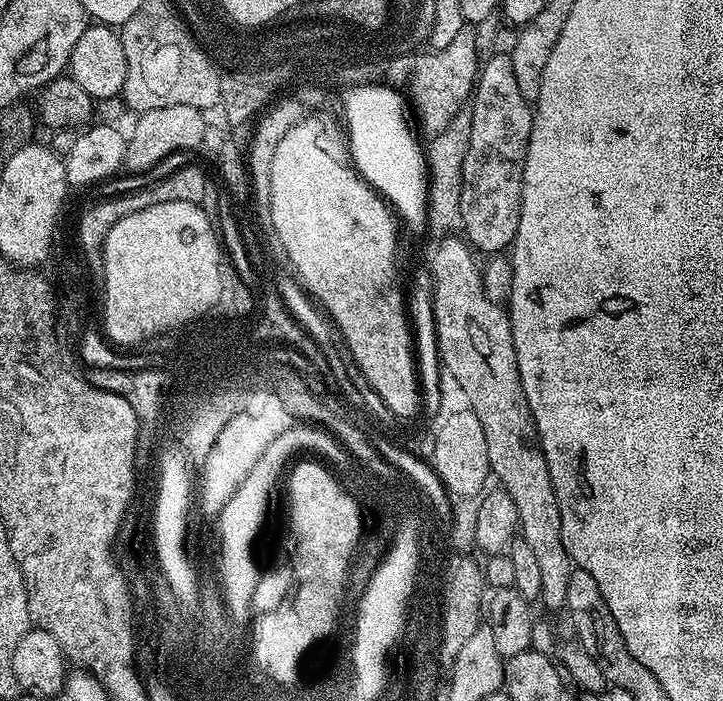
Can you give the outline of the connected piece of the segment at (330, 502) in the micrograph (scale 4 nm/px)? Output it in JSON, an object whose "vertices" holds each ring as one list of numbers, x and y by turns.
{"vertices":[[323,463,304,464,304,468,296,468,296,476,292,476,292,536,296,536,296,573,300,576,300,592,296,592,296,600,292,600,288,608,280,608,280,612,266,617,260,623,258,634,261,661,269,671,282,677,288,676,288,671,300,661,305,650,316,648,322,638,337,629,340,599,346,596,348,574,352,571,352,561,362,543,361,505,351,491,347,487,343,488,327,471,332,473]]}

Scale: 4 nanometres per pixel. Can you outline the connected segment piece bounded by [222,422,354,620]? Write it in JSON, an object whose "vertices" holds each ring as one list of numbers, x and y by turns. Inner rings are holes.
{"vertices":[[306,422,293,424,264,450,262,456,258,458,258,462,250,470,250,474,240,484,240,487,244,488,244,492,240,492,240,496,236,496,236,504,232,504,232,508,228,508,229,516,225,517,225,519,231,520,230,531,225,532,225,542,222,547,225,552,225,580,228,580,228,592,232,592,232,596,228,596,226,599,230,602,233,619,238,616,244,620,244,608,246,608,246,612,250,612,248,596,252,595,252,584,255,584,255,567,250,561,251,544,252,536,255,536,256,524,260,521,260,508,264,504,264,492,272,484,272,479,277,469,284,463,284,457,288,452,295,450,296,447,305,446,313,447,314,452,318,453,321,459,331,467,336,466,344,474,353,473,354,466,350,463,346,450,328,430,314,424],[240,504,244,504,244,508,240,508]]}

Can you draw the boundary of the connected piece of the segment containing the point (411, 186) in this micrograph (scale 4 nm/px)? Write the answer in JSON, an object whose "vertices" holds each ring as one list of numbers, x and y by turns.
{"vertices":[[381,83,353,85,346,90,351,96,351,118,346,134,353,165,363,179,389,202,407,232,422,235,427,232,429,223,429,173,425,151,401,126,408,111,405,97,396,88]]}

